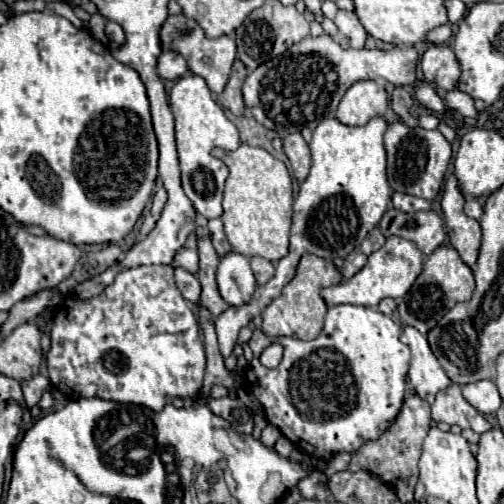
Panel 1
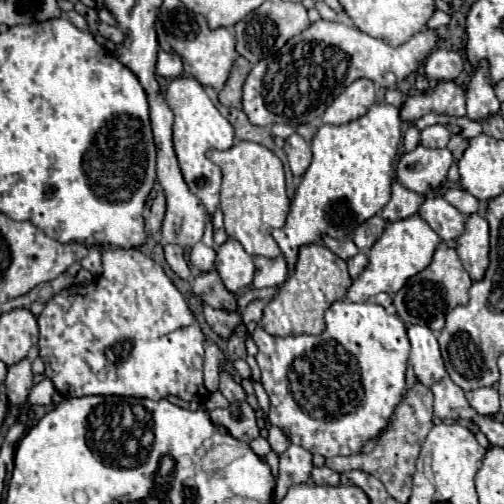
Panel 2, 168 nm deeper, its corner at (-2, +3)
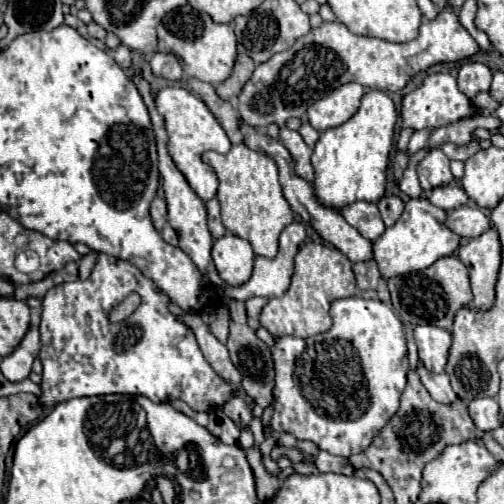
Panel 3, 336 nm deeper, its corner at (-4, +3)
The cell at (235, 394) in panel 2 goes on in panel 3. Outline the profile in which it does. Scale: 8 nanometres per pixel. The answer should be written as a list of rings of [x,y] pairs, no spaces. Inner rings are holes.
[[[232,398],[232,400],[228,400],[226,404],[224,404],[224,414],[232,420],[232,422],[236,422],[236,426],[242,430],[242,428],[248,428],[248,424],[250,424],[250,420],[252,420],[252,412],[250,412],[250,408],[244,404],[244,400],[242,398]]]

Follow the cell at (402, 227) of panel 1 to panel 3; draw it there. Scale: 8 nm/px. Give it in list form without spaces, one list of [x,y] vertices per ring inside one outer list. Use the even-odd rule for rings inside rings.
[[[472,206],[454,208],[448,214],[446,224],[452,232],[460,234],[462,238],[476,238],[490,228],[488,216],[480,208],[472,208]]]

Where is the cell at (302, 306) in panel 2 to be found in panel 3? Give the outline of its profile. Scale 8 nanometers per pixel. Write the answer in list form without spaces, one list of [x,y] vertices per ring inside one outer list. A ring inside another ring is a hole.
[[[308,242],[298,250],[294,258],[294,274],[290,288],[282,296],[270,298],[266,302],[266,306],[262,308],[260,324],[276,338],[286,334],[300,338],[322,334],[332,326],[330,304],[338,298],[354,296],[354,292],[356,280],[352,272],[352,262],[332,246]]]

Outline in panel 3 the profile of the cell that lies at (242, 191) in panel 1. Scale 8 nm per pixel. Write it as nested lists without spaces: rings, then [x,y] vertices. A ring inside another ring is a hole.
[[[234,144],[228,154],[206,152],[202,160],[214,168],[218,176],[218,192],[222,208],[222,224],[230,234],[246,238],[252,244],[254,254],[274,258],[278,254],[278,236],[292,224],[294,212],[290,210],[282,186],[278,182],[278,166],[266,154],[250,150],[244,144]]]

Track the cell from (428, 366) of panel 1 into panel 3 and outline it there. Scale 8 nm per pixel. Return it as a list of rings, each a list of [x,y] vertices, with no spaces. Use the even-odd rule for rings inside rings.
[[[432,324],[416,326],[414,338],[418,346],[418,356],[424,366],[432,372],[444,372],[448,362],[448,350],[452,344],[452,334],[444,328],[436,328]]]

